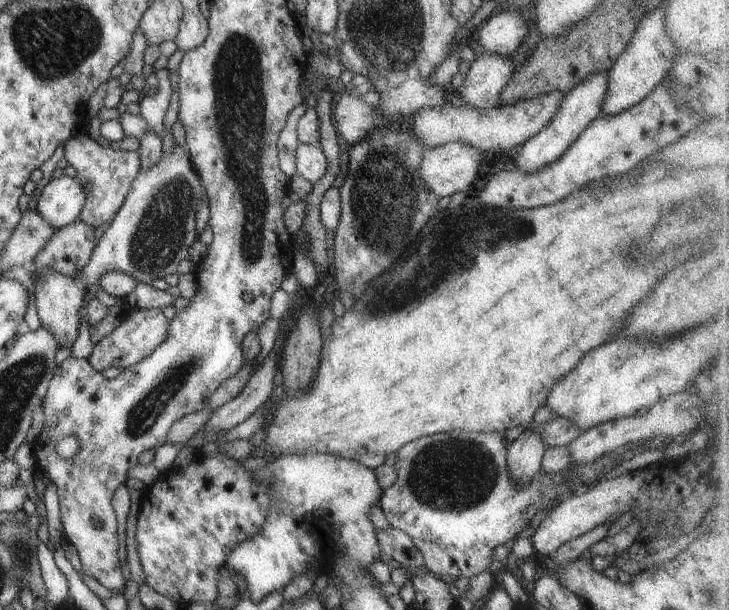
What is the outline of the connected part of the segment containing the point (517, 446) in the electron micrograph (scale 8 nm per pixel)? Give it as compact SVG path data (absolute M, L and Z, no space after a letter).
M523 431L507 448L507 467L517 485L528 484L540 474L547 446L540 433Z

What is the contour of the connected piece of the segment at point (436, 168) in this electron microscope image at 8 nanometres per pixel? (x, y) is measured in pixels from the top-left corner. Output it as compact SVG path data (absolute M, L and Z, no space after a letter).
M462 142L427 150L421 163L421 177L426 188L439 199L466 190L478 174L481 153L478 147Z

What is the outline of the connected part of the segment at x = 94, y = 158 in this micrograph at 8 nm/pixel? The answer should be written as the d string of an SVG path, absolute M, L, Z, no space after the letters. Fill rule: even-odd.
M77 134L70 138L64 144L64 148L68 165L76 170L74 178L80 180L80 184L84 186L84 194L86 194L86 202L79 219L84 224L88 224L92 230L97 230L103 224L112 222L125 202L132 188L132 180L136 178L140 169L140 156L136 151L104 148L92 140L88 134Z

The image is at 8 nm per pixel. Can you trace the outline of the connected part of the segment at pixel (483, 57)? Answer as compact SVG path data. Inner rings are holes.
M481 52L464 76L460 89L453 93L468 106L489 109L501 104L501 90L518 70L513 60L497 54Z

